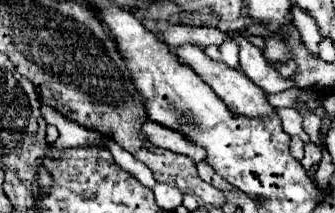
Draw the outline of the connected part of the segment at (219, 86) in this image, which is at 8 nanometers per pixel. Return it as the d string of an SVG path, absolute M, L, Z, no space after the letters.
M178 46L174 50L176 56L180 56L180 60L184 64L188 64L216 94L220 100L224 100L224 104L230 108L230 112L234 112L234 116L264 116L264 114L274 114L274 108L268 104L268 100L264 98L264 90L258 88L246 74L242 74L236 68L230 68L218 60L212 60L210 56L204 54L202 48L194 48L194 46Z

